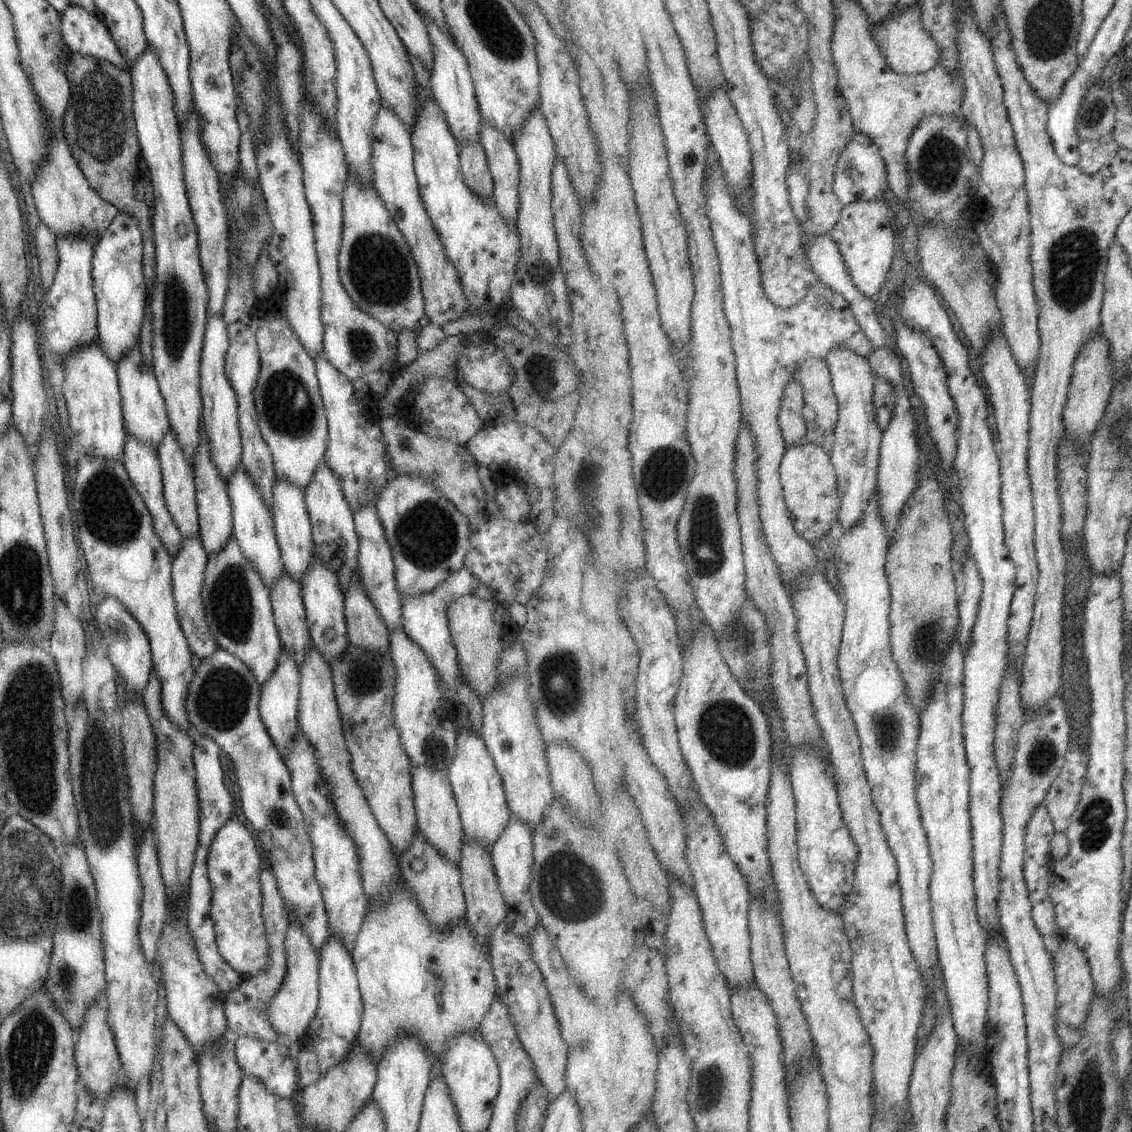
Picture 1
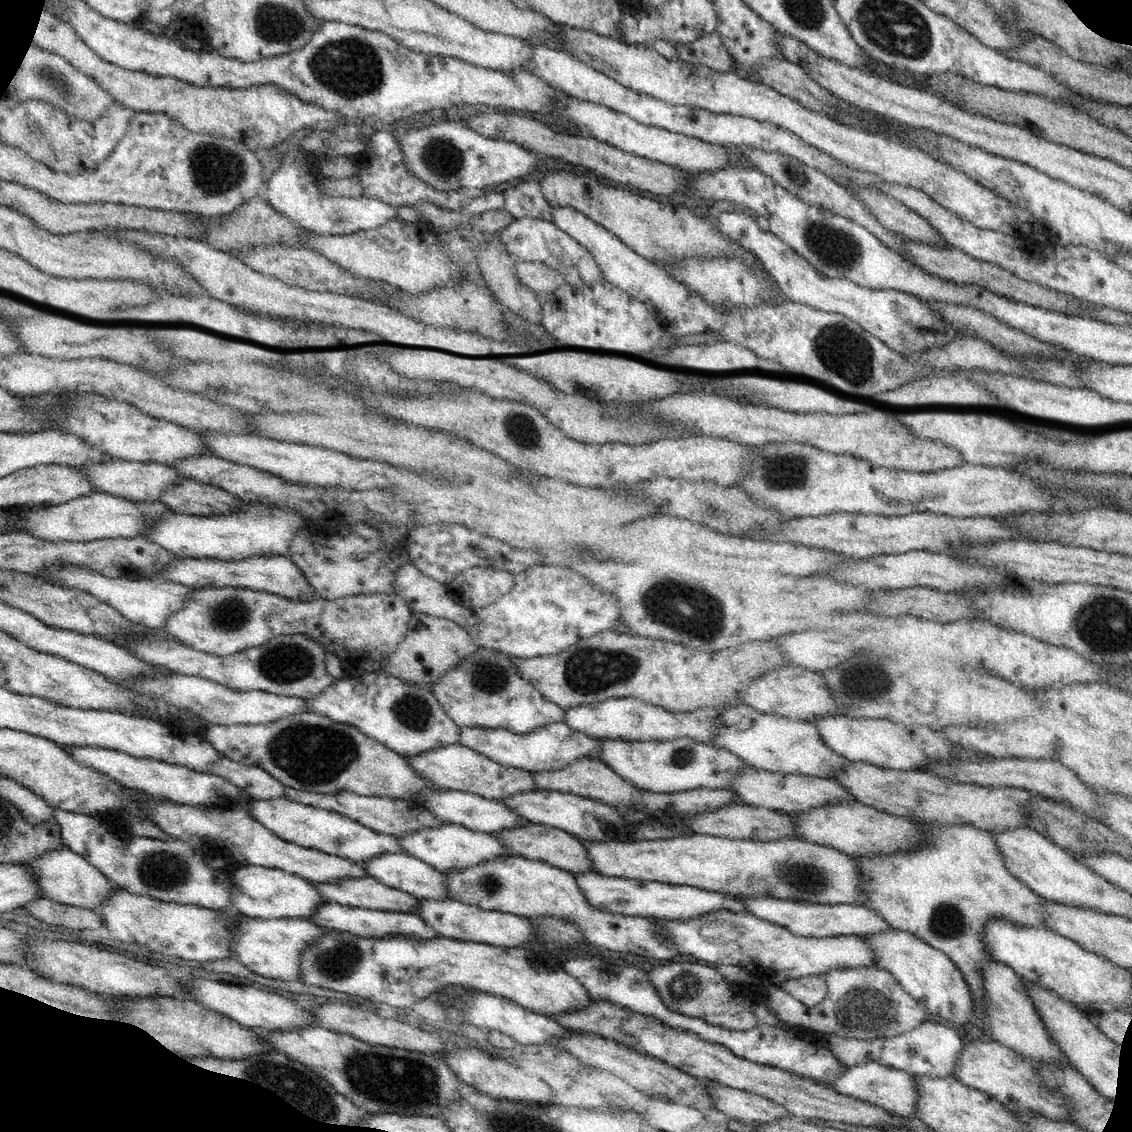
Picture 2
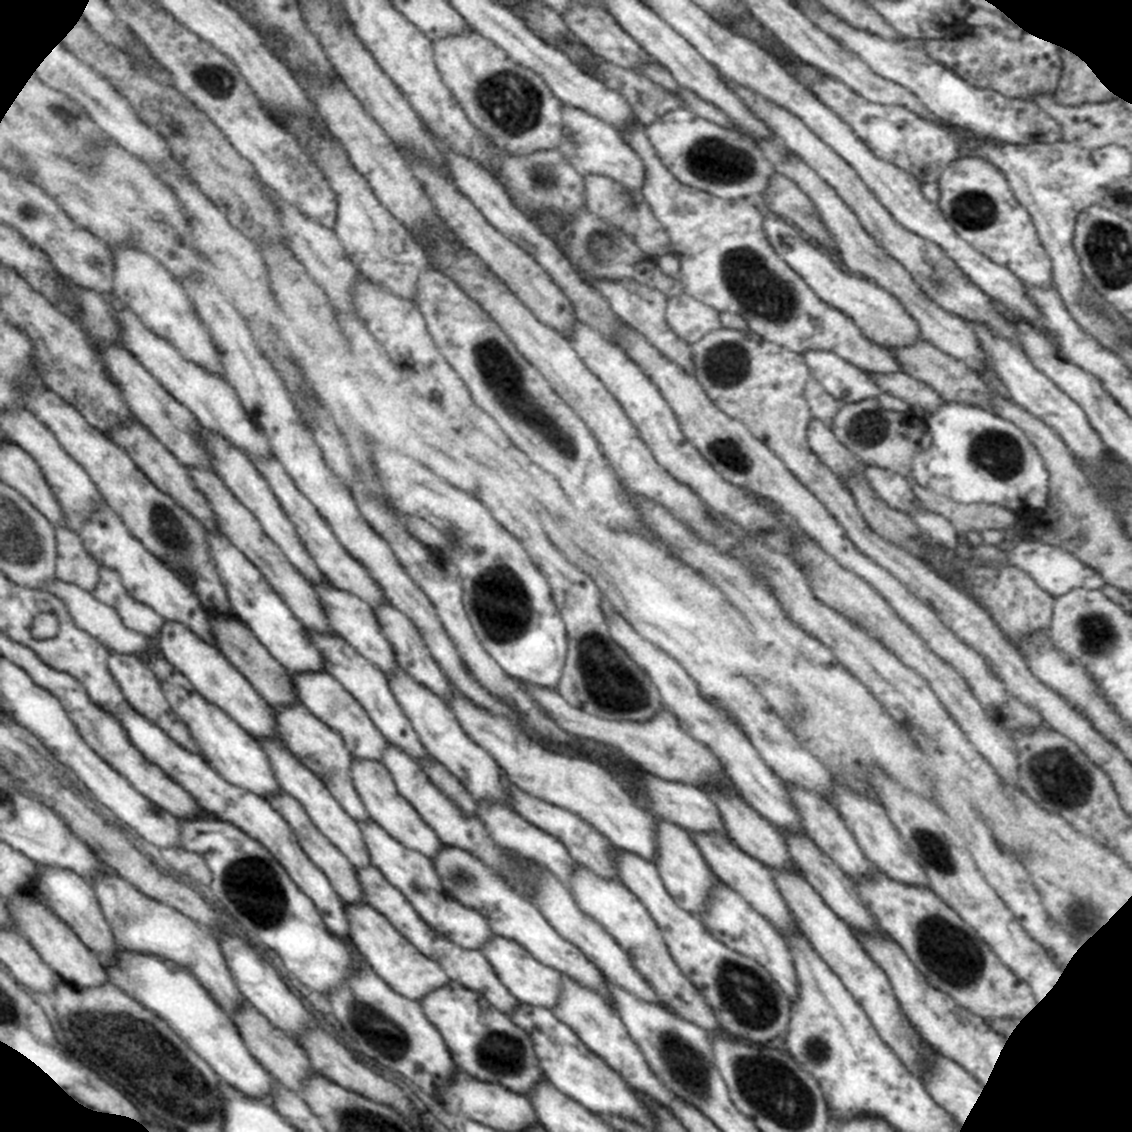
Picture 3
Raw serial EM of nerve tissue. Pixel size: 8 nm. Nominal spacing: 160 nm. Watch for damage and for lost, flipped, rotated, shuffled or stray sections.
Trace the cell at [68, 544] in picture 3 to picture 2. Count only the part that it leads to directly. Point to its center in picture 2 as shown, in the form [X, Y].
[809, 991]

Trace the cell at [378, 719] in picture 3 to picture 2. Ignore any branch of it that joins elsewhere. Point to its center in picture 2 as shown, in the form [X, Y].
[455, 767]

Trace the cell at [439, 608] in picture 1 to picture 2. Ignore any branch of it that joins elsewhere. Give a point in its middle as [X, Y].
[628, 719]

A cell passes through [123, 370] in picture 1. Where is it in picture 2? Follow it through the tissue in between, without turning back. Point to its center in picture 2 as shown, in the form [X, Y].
[258, 892]

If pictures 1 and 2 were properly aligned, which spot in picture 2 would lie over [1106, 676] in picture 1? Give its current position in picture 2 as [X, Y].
[880, 125]

